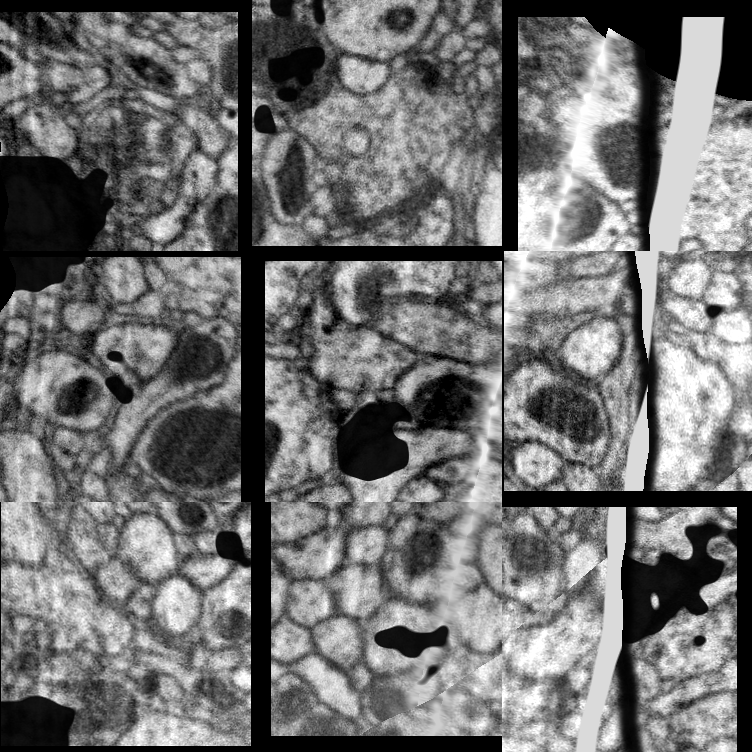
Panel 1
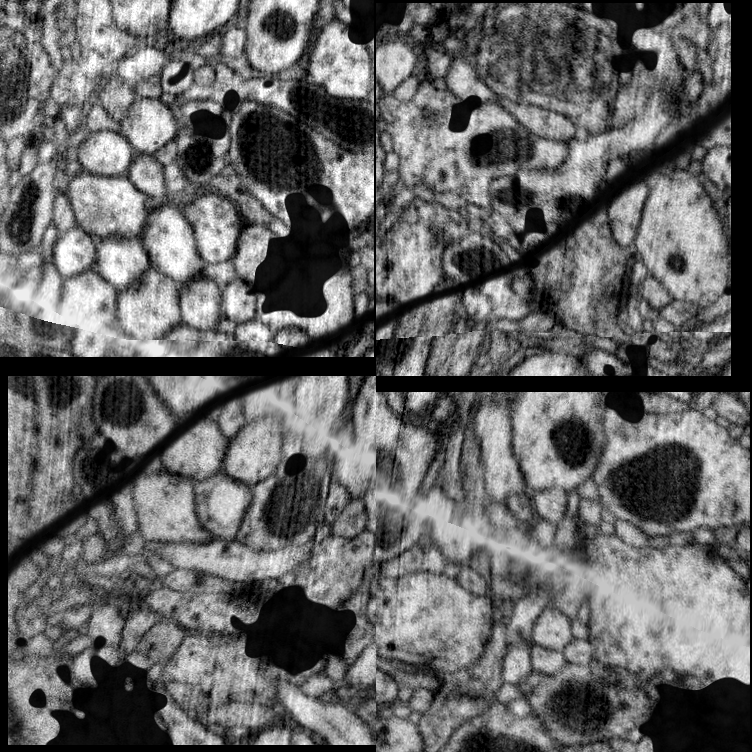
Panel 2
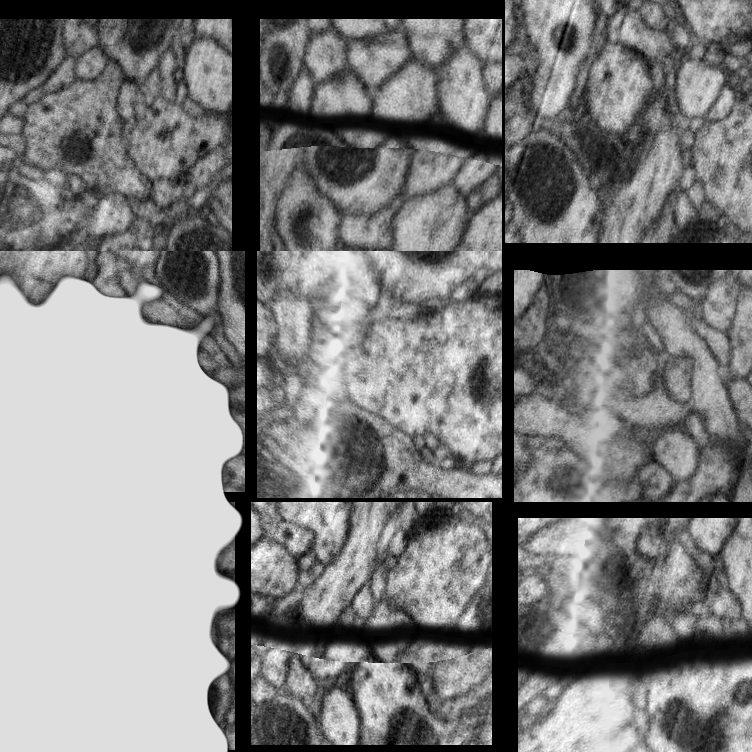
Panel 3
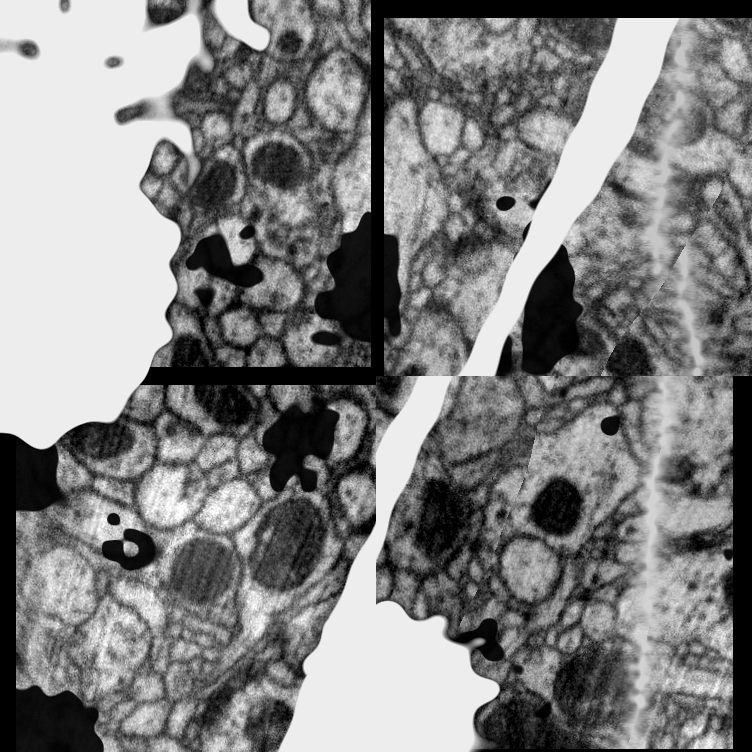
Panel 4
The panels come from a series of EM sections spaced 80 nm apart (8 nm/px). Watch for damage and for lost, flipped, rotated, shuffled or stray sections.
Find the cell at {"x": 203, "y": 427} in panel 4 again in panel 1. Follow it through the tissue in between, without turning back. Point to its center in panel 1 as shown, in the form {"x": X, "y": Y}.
{"x": 419, "y": 560}

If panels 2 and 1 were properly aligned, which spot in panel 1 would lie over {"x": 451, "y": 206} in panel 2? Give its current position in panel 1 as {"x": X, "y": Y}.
{"x": 303, "y": 294}

